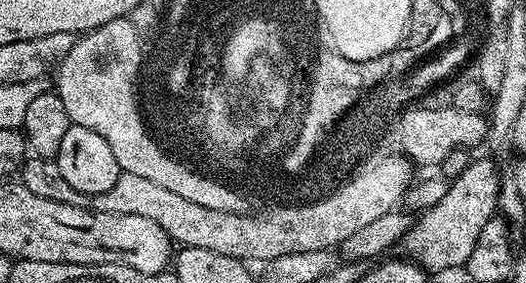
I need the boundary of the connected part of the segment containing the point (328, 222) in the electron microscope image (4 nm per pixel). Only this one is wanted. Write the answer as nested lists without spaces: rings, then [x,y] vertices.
[[[28,157],[18,169],[17,178],[25,188],[29,188],[29,192],[42,196],[44,200],[86,206],[93,212],[145,216],[145,220],[153,220],[153,224],[165,228],[172,243],[180,247],[209,248],[209,252],[221,252],[221,256],[266,264],[277,256],[342,247],[343,242],[353,236],[353,232],[358,232],[363,225],[377,220],[377,216],[385,216],[402,203],[404,194],[413,183],[411,169],[413,163],[410,158],[383,162],[382,166],[363,175],[363,178],[340,186],[328,198],[321,198],[320,204],[314,205],[314,209],[279,210],[278,213],[250,220],[245,217],[235,218],[235,215],[228,212],[217,212],[217,208],[193,204],[193,200],[185,200],[184,197],[177,196],[177,192],[169,192],[169,188],[161,188],[161,184],[153,184],[153,180],[148,180],[145,176],[132,174],[120,173],[117,184],[113,184],[109,192],[88,197],[69,188],[69,183],[61,176],[54,158]]]

